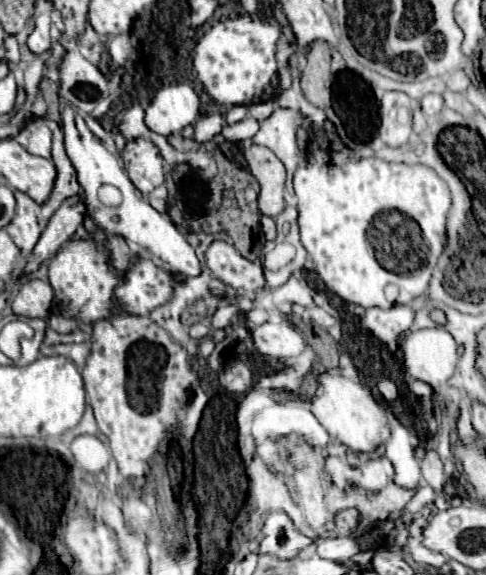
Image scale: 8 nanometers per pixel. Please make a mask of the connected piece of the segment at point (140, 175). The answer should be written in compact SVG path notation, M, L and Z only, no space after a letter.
M133 139L123 149L123 163L131 183L143 193L151 193L163 183L163 159L149 139Z

